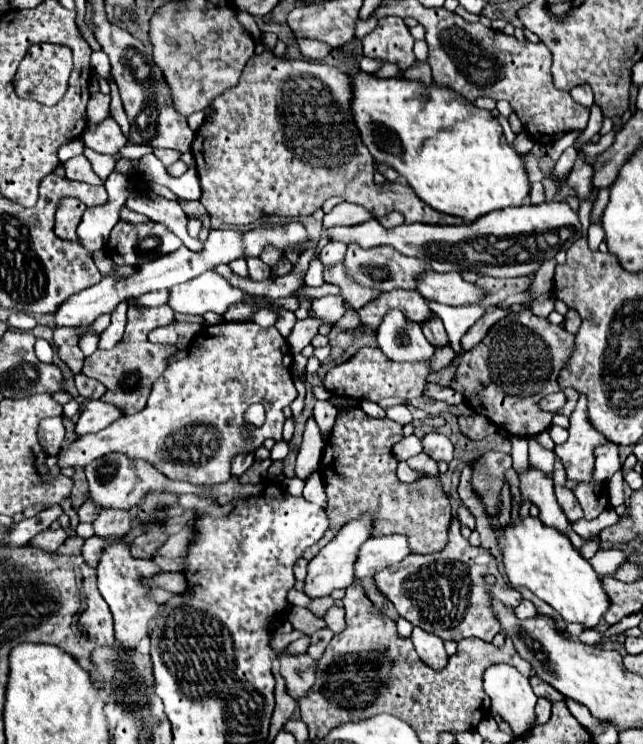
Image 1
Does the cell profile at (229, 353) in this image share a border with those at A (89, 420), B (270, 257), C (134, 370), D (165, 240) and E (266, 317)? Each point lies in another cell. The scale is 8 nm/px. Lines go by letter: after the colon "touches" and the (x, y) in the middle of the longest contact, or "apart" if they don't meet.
A: touches (102, 429)
B: apart
C: touches (148, 395)
D: apart
E: touches (259, 324)

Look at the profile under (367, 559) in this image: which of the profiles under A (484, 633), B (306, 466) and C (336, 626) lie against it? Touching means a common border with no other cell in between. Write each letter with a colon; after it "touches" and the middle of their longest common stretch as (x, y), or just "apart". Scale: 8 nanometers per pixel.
A: touches (391, 564)
B: apart
C: apart

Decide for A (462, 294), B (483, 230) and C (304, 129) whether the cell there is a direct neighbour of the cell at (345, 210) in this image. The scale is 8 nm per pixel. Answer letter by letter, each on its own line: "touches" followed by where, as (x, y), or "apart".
A: apart
B: touches (352, 226)
C: touches (362, 206)

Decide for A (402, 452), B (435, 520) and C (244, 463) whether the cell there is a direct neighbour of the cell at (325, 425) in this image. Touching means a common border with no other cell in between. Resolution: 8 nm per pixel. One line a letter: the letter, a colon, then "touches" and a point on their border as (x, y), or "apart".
A: apart
B: touches (333, 425)
C: apart

